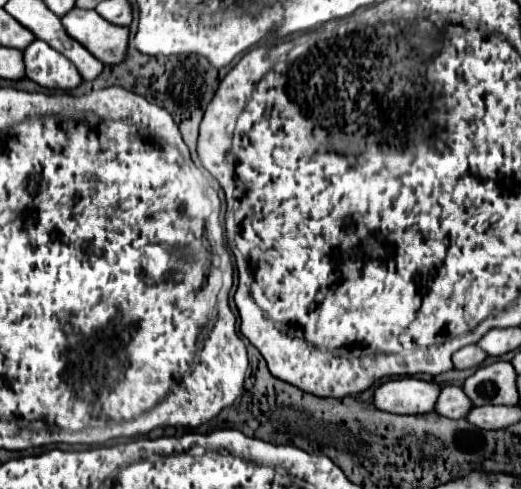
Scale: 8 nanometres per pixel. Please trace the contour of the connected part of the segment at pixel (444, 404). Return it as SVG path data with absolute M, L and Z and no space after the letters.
M447 385L441 389L441 395L437 399L435 411L449 417L449 419L461 419L467 417L469 411L473 409L473 403L465 395L465 391L457 385Z

